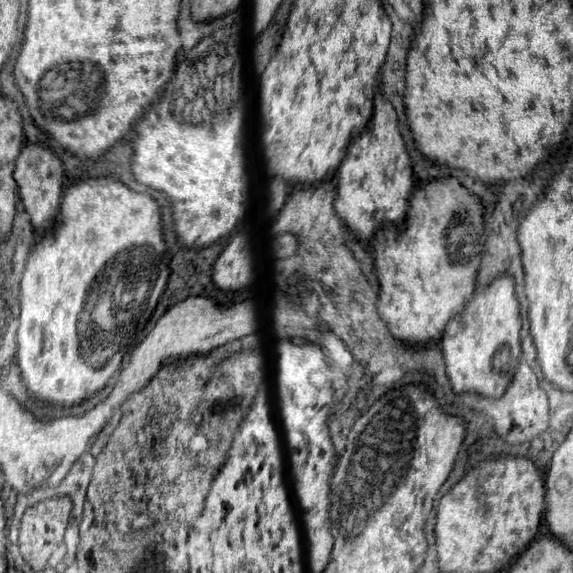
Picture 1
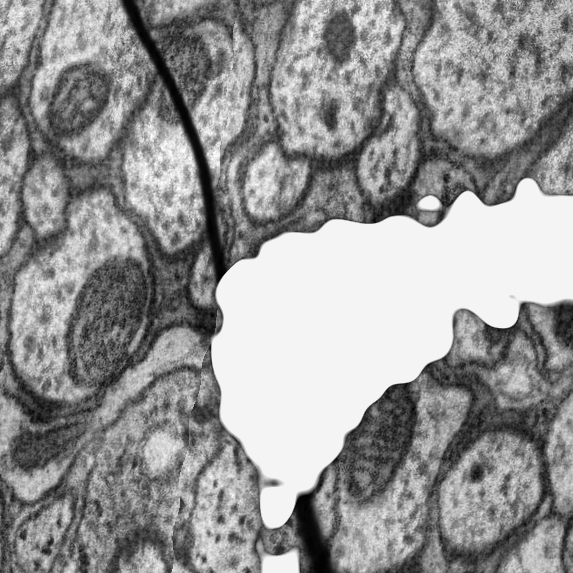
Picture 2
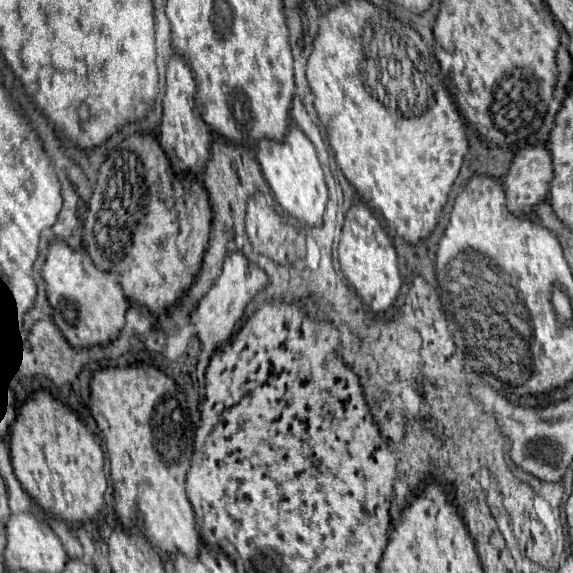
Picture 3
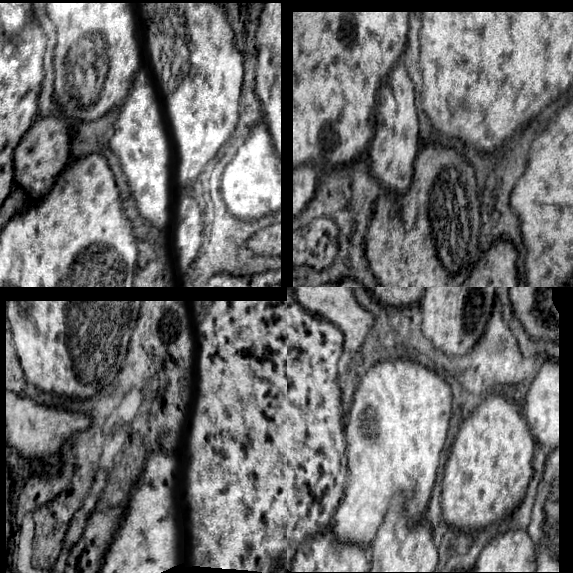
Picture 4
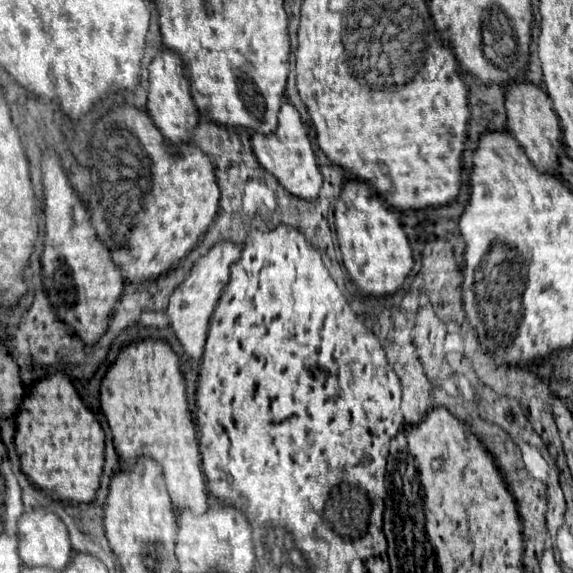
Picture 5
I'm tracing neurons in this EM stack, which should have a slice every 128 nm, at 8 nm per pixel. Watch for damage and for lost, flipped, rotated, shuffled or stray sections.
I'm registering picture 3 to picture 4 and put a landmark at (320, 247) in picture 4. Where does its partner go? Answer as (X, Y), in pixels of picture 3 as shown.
(257, 221)

